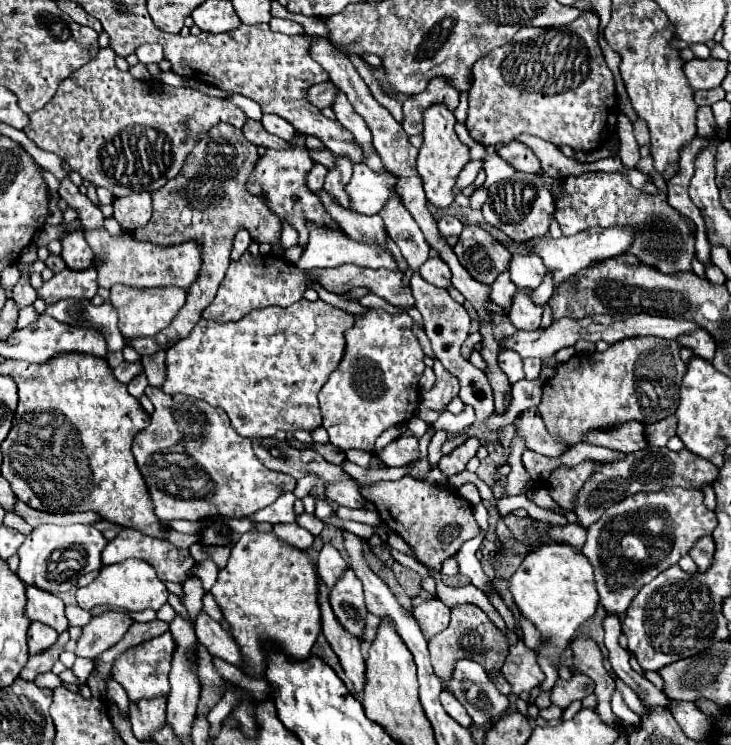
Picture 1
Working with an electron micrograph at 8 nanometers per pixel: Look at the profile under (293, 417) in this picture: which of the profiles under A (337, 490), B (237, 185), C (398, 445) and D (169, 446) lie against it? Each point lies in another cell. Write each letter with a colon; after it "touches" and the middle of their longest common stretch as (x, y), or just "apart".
A: apart
B: touches (184, 337)
C: apart
D: touches (210, 405)

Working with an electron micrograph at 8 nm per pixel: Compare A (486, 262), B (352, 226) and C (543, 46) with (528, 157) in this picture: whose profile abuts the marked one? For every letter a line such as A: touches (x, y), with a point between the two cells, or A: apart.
A: apart
B: apart
C: touches (506, 143)

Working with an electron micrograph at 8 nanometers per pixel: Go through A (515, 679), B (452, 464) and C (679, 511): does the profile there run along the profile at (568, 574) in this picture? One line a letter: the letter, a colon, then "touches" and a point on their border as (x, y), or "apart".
A: touches (540, 668)
B: apart
C: touches (593, 575)

